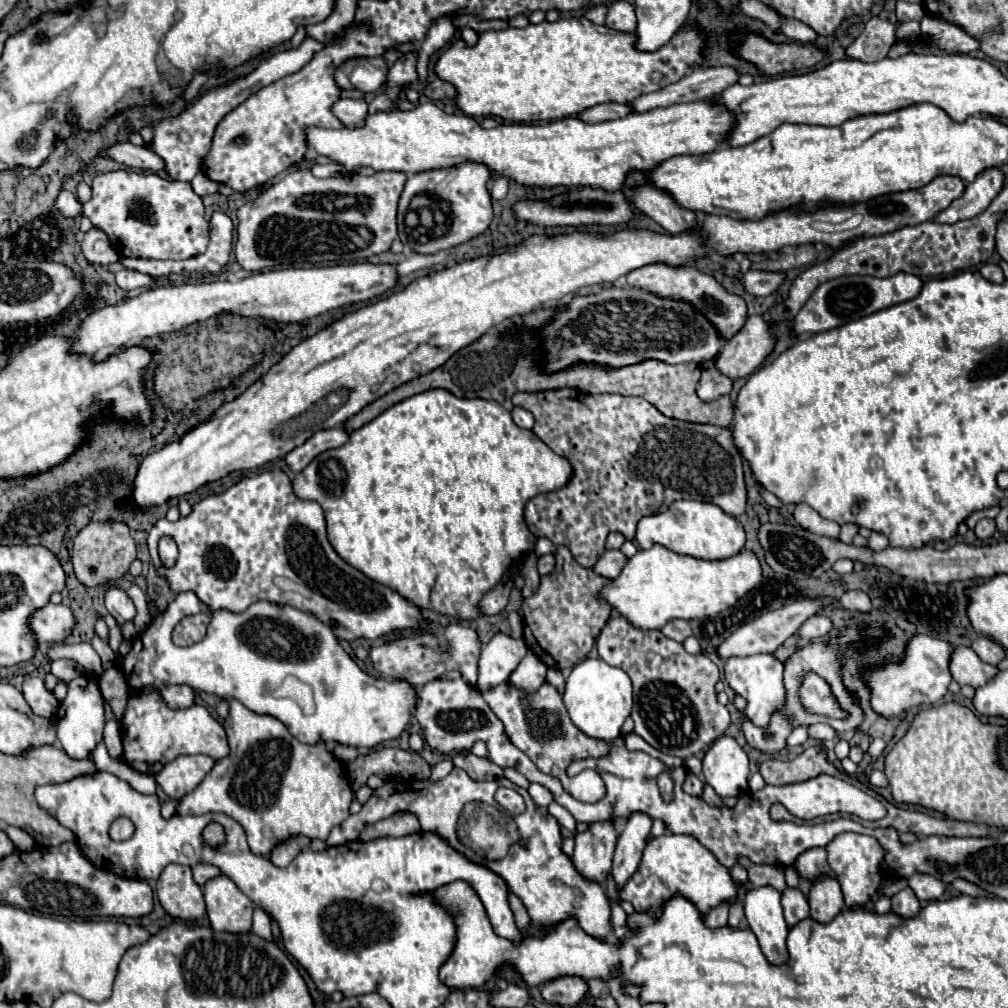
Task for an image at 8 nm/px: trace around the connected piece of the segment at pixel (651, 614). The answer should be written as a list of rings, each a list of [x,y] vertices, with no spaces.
[[[662,545],[640,549],[630,557],[616,579],[598,593],[632,627],[652,631],[662,629],[672,619],[704,619],[734,605],[760,583],[760,563],[754,553],[742,551],[724,561],[704,561],[672,553]]]

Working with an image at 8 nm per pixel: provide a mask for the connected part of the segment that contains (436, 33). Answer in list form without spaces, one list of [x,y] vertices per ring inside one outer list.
[[[438,17],[432,21],[424,41],[420,43],[420,55],[418,55],[418,75],[424,81],[426,79],[426,65],[428,65],[428,57],[440,49],[442,45],[446,45],[452,35],[454,35],[454,25],[452,25],[452,17]]]

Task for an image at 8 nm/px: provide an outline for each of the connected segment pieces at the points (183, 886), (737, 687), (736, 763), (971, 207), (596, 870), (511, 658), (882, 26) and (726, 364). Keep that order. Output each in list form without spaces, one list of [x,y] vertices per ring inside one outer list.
[[[166,865],[156,883],[156,893],[160,905],[174,919],[194,923],[206,913],[202,889],[194,883],[192,869],[186,865]]]
[[[758,653],[748,657],[728,657],[724,667],[726,681],[730,689],[744,697],[748,703],[744,715],[758,727],[766,727],[770,717],[786,707],[786,687],[784,687],[784,663],[772,653]]]
[[[718,737],[702,763],[706,781],[720,797],[738,797],[748,791],[748,755],[734,737]]]
[[[1000,167],[984,169],[972,183],[966,185],[966,191],[962,197],[952,201],[948,209],[938,213],[936,221],[940,223],[956,223],[962,219],[972,219],[980,215],[1000,193],[1004,187],[1004,171]]]
[[[612,821],[590,825],[586,833],[578,833],[576,849],[572,855],[576,871],[586,881],[602,885],[610,873],[616,841],[618,841],[618,831]]]
[[[496,633],[488,645],[482,647],[478,661],[478,681],[470,685],[476,691],[488,691],[502,685],[512,671],[512,665],[528,653],[524,639],[512,639],[510,635]]]
[[[872,17],[860,37],[846,49],[846,57],[872,63],[878,59],[884,59],[890,51],[890,47],[896,43],[896,31],[900,23],[882,21],[878,17]]]
[[[752,315],[746,319],[744,327],[726,341],[714,365],[722,375],[730,379],[748,377],[762,365],[772,349],[774,339],[768,325],[760,315]]]

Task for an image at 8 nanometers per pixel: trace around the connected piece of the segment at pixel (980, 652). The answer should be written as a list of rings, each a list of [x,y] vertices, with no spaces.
[[[978,637],[976,641],[972,641],[972,649],[988,665],[998,665],[1004,659],[1004,649],[988,637]]]

